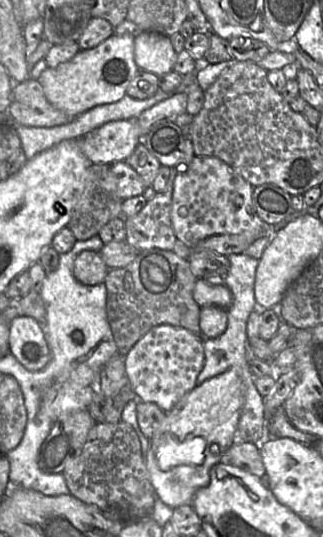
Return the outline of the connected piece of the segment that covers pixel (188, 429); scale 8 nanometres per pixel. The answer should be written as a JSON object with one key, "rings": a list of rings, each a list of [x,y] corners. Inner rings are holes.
{"rings":[[[229,369],[198,384],[166,413],[146,453],[146,467],[158,499],[171,508],[191,505],[196,492],[209,483],[211,468],[235,443],[243,398],[242,381]]]}

